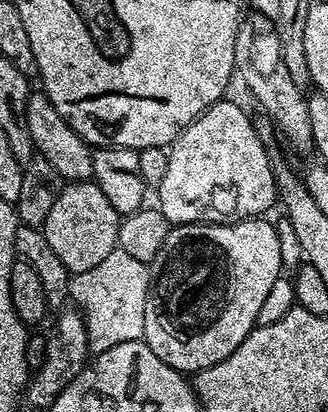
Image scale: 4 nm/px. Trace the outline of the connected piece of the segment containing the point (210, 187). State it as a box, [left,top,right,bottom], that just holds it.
[158,99,278,225]

